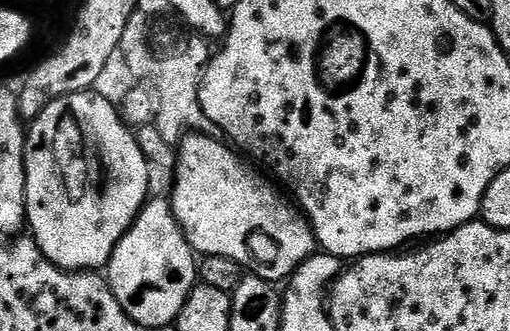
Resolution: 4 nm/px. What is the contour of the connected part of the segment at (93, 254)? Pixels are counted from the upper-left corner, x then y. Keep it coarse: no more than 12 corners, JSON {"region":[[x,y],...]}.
{"region":[[98,92],[26,135],[26,226],[61,270],[109,267],[152,167]]}

